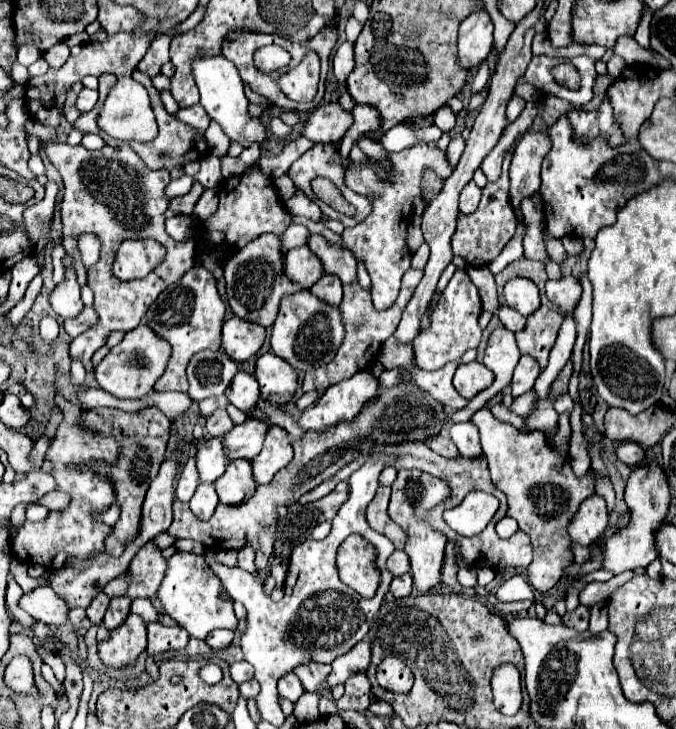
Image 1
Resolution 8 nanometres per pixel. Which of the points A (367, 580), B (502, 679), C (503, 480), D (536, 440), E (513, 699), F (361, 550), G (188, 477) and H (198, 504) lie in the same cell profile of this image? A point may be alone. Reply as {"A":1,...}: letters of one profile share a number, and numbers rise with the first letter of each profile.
{"A":1,"B":2,"C":3,"D":3,"E":2,"F":1,"G":4,"H":5}

